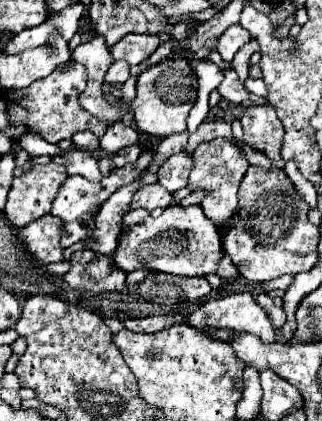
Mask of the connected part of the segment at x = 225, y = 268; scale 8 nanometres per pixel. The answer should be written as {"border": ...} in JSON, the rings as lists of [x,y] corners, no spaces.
{"border":[[[225,254],[223,259],[219,262],[217,275],[221,278],[227,278],[231,276],[236,276],[238,274],[237,269],[234,267],[229,255]]]}

